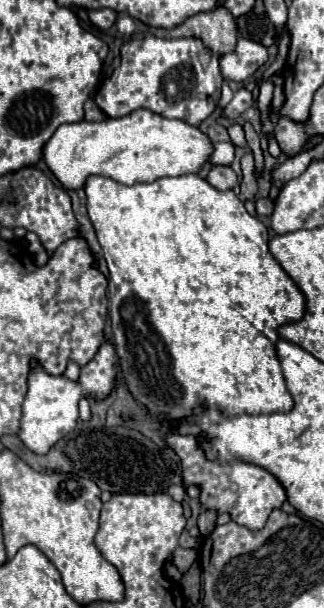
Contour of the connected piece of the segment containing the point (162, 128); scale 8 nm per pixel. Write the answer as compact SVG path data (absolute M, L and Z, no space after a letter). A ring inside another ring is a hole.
M140 108L122 118L108 118L102 122L62 124L44 146L44 162L50 172L68 190L82 188L90 174L112 178L120 184L152 182L162 176L196 174L210 160L214 152L212 140L198 128L184 120L170 120L152 110Z

